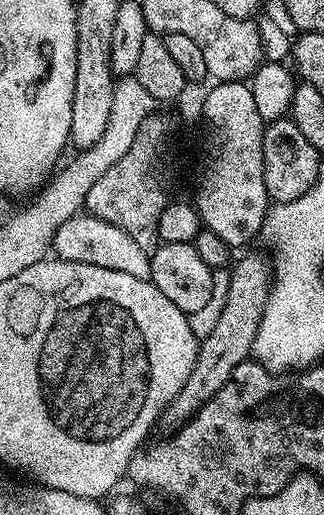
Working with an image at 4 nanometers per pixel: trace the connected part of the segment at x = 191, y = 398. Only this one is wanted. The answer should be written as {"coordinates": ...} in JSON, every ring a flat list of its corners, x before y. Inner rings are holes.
{"coordinates":[[242,256,233,261,229,269,227,301,224,302,216,326,207,337,200,340,196,366,192,366,188,382,184,382,180,394,176,394,176,398,172,398,169,406,162,411,160,424,161,427,170,428,166,430,177,430,183,424,187,424,219,392,224,382,232,378,232,370,236,370,236,366,240,366,245,360,251,359,256,330,262,317,262,307,270,293,272,279,267,257,263,256]]}

